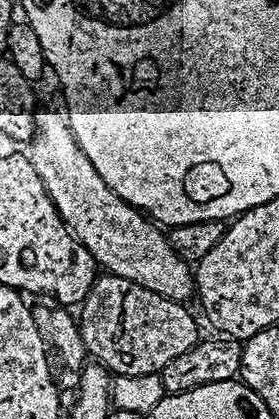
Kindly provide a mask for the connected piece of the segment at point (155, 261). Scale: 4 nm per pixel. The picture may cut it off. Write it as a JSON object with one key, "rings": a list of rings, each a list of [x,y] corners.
{"rings":[[[36,110],[29,158],[63,223],[76,239],[81,240],[85,249],[93,253],[100,268],[105,267],[103,269],[110,274],[128,278],[161,297],[178,301],[187,301],[190,295],[192,298],[196,285],[188,260],[171,246],[170,238],[164,232],[162,235],[159,232],[162,230],[144,212],[131,207],[105,185],[89,157],[85,157],[77,145],[62,110]]]}

